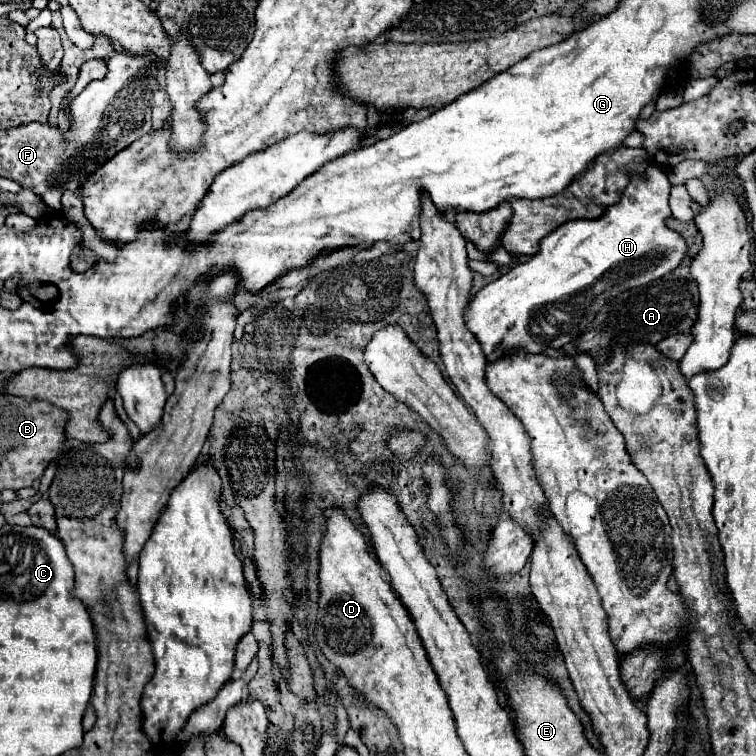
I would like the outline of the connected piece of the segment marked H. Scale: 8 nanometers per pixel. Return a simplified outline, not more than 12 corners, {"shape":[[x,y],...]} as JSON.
{"shape":[[649,163],[471,299],[485,357],[575,341],[675,271],[671,183]]}

